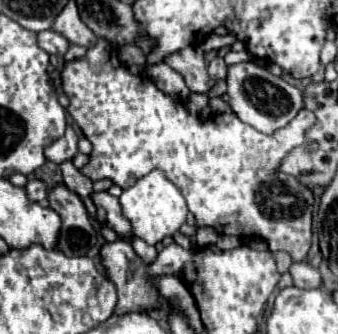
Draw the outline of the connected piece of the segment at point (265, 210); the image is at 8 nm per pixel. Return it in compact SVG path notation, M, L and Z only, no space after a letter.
M98 39L98 43L96 43L92 49L88 49L88 53L86 53L82 59L74 59L74 61L66 63L66 67L64 67L64 71L62 71L62 89L64 89L64 93L66 93L68 99L70 99L70 105L68 105L70 117L76 121L76 125L82 129L82 133L86 135L86 139L88 139L88 141L92 143L92 147L94 147L92 153L90 153L90 163L82 169L82 173L88 175L92 181L98 181L98 179L108 177L108 179L112 179L116 185L120 185L122 189L128 189L128 187L132 187L142 175L150 173L152 169L160 169L160 171L180 189L180 193L184 195L184 199L186 199L186 203L188 203L188 209L190 209L190 211L194 213L194 217L196 217L196 227L206 227L206 225L208 225L208 227L212 227L216 233L236 235L236 237L254 237L254 235L256 235L256 237L262 237L262 239L266 241L266 245L268 245L270 251L288 251L294 261L304 261L304 257L308 255L310 243L312 243L312 203L314 203L312 191L310 191L308 187L304 187L298 179L294 179L294 177L290 177L290 175L284 175L284 173L276 173L274 169L278 167L278 163L284 159L284 155L286 155L290 149L294 149L296 145L302 145L302 143L304 143L304 133L306 133L306 129L310 129L310 127L314 125L314 113L312 113L312 111L308 111L306 107L302 107L300 113L290 121L290 125L286 125L284 129L278 129L276 133L270 133L270 135L260 133L260 131L254 129L252 125L240 121L240 119L236 117L236 113L216 113L216 115L212 115L208 121L202 121L200 117L190 115L188 109L186 109L186 105L184 105L180 99L172 99L172 97L164 95L164 93L154 85L154 81L152 81L150 77L128 73L126 65L122 65L122 61L120 61L120 57L118 57L118 51L116 51L106 39Z

